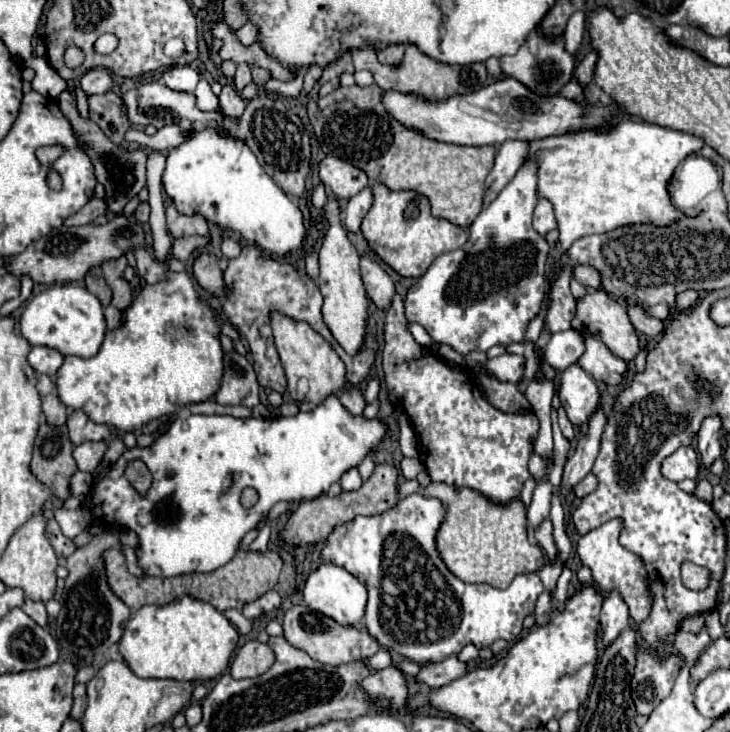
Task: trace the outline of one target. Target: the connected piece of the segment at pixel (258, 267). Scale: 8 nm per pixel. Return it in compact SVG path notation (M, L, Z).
M246 246L246 248L242 248L242 254L238 258L228 260L228 266L224 270L224 286L226 286L226 300L222 304L222 314L246 338L252 360L254 360L254 366L256 366L258 382L262 386L270 386L272 390L276 390L280 394L284 394L287 387L284 369L278 352L276 352L274 336L272 336L270 312L274 312L274 310L282 316L288 316L288 318L296 320L296 322L310 324L336 350L338 356L344 360L344 364L348 368L348 384L350 386L364 386L364 382L368 380L370 368L374 364L374 352L378 348L370 325L366 330L368 338L366 338L366 346L364 346L362 354L348 356L342 346L338 342L334 342L328 326L322 320L322 312L320 312L322 294L316 294L314 282L308 276L300 276L292 264L278 262L276 258L272 258L270 254L266 254L258 246Z

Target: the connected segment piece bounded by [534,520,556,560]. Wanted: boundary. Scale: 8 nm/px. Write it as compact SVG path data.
M546 520L540 528L534 530L534 536L536 536L538 544L544 548L544 552L548 554L548 558L554 560L554 556L556 556L556 546L554 546L554 542L552 542L552 524Z

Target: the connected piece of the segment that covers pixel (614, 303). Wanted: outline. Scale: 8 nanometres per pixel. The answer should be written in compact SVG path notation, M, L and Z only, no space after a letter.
M596 290L592 294L586 294L580 302L576 302L576 316L572 320L572 328L576 328L576 330L584 328L584 330L598 334L600 340L610 348L610 352L626 362L634 360L640 352L640 340L638 340L636 328L632 326L624 304L620 304L618 300L608 296L604 290Z

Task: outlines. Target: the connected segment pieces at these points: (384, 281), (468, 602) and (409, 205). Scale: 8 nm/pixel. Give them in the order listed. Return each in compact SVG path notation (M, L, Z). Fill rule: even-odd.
M362 258L360 268L362 268L362 280L368 298L374 302L378 310L386 310L392 304L392 298L396 294L392 278L370 258Z
M420 492L410 494L404 500L382 514L376 516L356 516L354 520L336 526L328 538L322 552L324 560L346 568L368 588L368 604L364 614L364 624L370 636L374 636L380 646L414 660L418 664L440 662L446 656L460 652L466 644L474 642L478 648L490 646L496 638L516 640L522 632L522 620L534 610L536 598L544 592L542 580L536 572L518 574L506 590L498 590L490 584L466 584L458 580L446 564L440 560L434 548L434 536L444 520L442 502L436 498L426 498Z
M374 184L374 204L362 220L362 236L368 246L400 276L418 278L442 252L460 248L466 242L464 230L448 220L438 220L430 214L430 204L416 192L392 192L384 184Z

